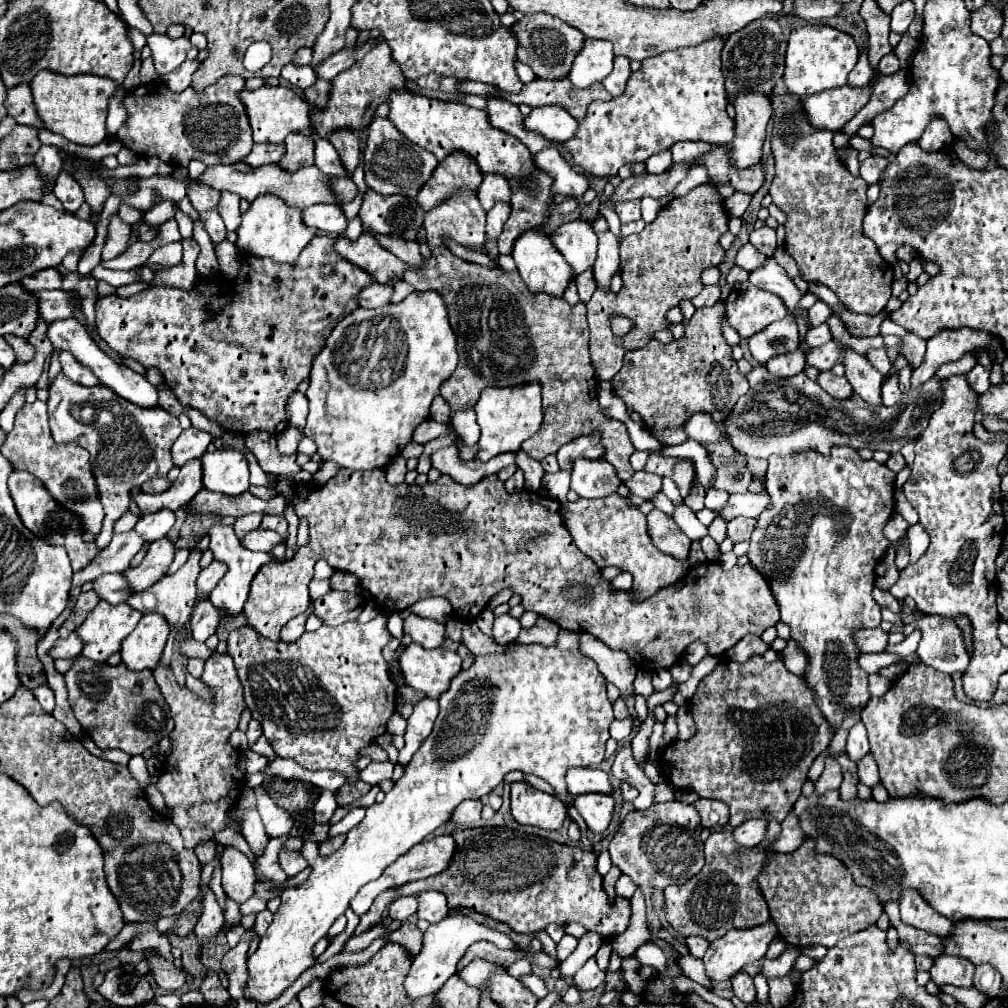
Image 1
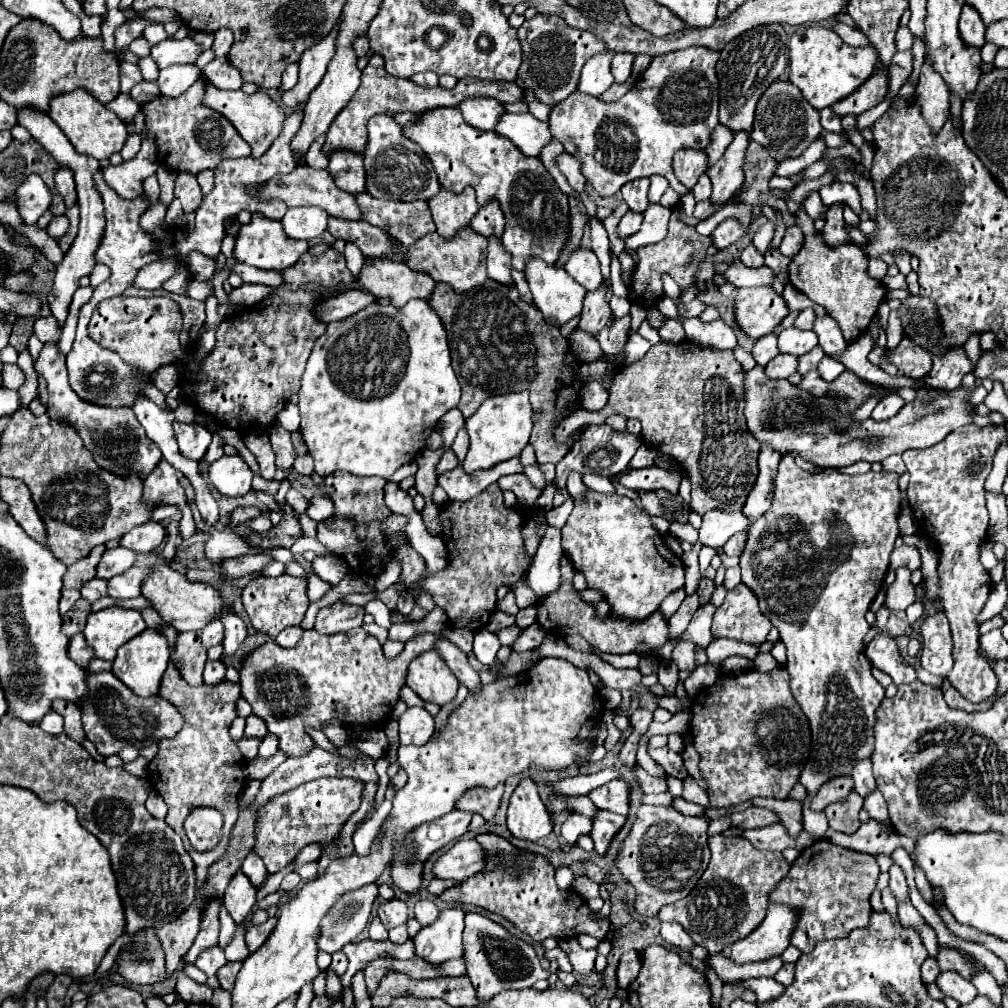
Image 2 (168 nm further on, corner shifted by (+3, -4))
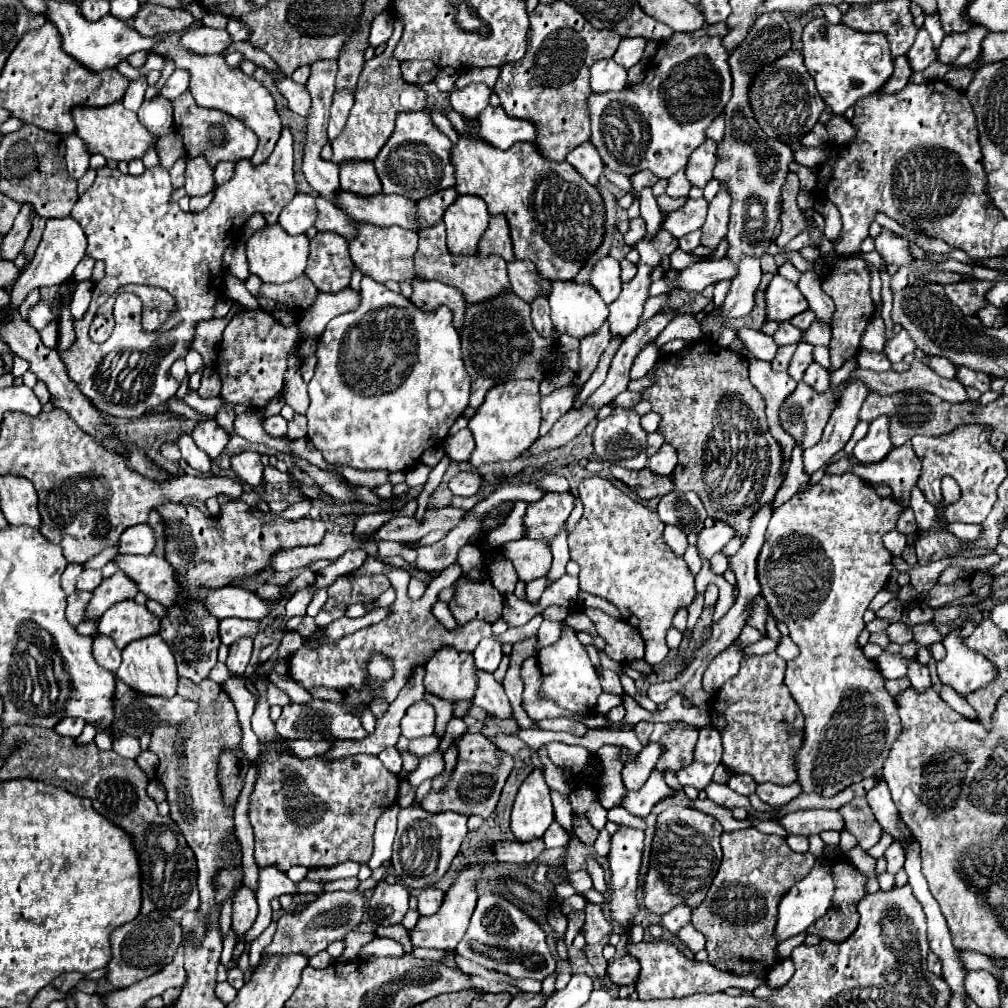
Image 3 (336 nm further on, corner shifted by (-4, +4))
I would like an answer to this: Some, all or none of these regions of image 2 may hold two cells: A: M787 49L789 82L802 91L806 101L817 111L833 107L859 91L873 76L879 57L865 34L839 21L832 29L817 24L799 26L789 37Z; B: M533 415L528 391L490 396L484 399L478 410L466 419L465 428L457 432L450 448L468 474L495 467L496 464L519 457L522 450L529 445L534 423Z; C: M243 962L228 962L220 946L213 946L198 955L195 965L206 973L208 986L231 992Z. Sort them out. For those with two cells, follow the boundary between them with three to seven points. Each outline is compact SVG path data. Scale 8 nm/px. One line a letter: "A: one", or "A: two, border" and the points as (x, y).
A: two, border (830, 29), (849, 45), (869, 45)
B: two, border (466, 428), (469, 445), (462, 465)
C: two, border (227, 961), (216, 972), (216, 978), (221, 989)

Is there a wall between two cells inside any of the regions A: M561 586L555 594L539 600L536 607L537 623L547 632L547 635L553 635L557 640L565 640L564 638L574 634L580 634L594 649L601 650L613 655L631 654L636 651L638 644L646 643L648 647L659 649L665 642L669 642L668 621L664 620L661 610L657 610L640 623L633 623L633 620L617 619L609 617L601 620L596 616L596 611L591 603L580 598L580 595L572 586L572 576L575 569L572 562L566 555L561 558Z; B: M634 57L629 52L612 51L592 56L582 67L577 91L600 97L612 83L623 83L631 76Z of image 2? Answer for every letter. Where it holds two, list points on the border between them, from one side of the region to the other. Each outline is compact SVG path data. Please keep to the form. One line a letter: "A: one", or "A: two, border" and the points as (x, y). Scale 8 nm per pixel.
A: one
B: two, border (615, 53), (610, 60), (610, 70), (615, 81)

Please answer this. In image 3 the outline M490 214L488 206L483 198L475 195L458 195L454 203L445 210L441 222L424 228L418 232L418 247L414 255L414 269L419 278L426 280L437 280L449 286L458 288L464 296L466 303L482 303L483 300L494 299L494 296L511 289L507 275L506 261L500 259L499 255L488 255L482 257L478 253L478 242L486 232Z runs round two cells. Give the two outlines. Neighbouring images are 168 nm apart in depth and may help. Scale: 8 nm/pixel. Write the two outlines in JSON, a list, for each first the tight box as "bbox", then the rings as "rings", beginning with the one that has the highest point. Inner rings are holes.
[{"bbox":[442,195,490,255],"rings":[[[458,195],[442,218],[446,227],[446,244],[456,255],[478,253],[478,242],[486,232],[490,214],[483,198]]]},{"bbox":[414,221,511,303],"rings":[[[443,221],[418,232],[418,247],[414,255],[414,269],[419,278],[437,280],[458,288],[466,303],[482,303],[494,299],[494,296],[511,289],[507,275],[506,261],[499,255],[482,257],[474,255],[456,255],[450,252],[446,244],[446,227]]]}]

